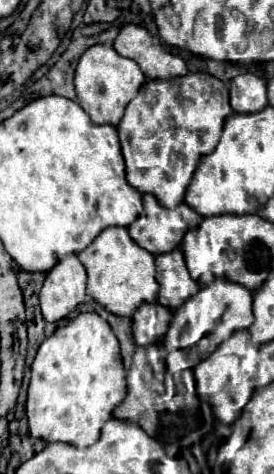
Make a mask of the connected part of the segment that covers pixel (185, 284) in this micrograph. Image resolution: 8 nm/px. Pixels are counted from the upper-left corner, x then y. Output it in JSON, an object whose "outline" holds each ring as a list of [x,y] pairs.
{"outline":[[[179,249],[155,257],[157,261],[157,283],[159,283],[159,303],[175,311],[183,301],[199,291],[199,285],[191,279],[183,253]]]}

